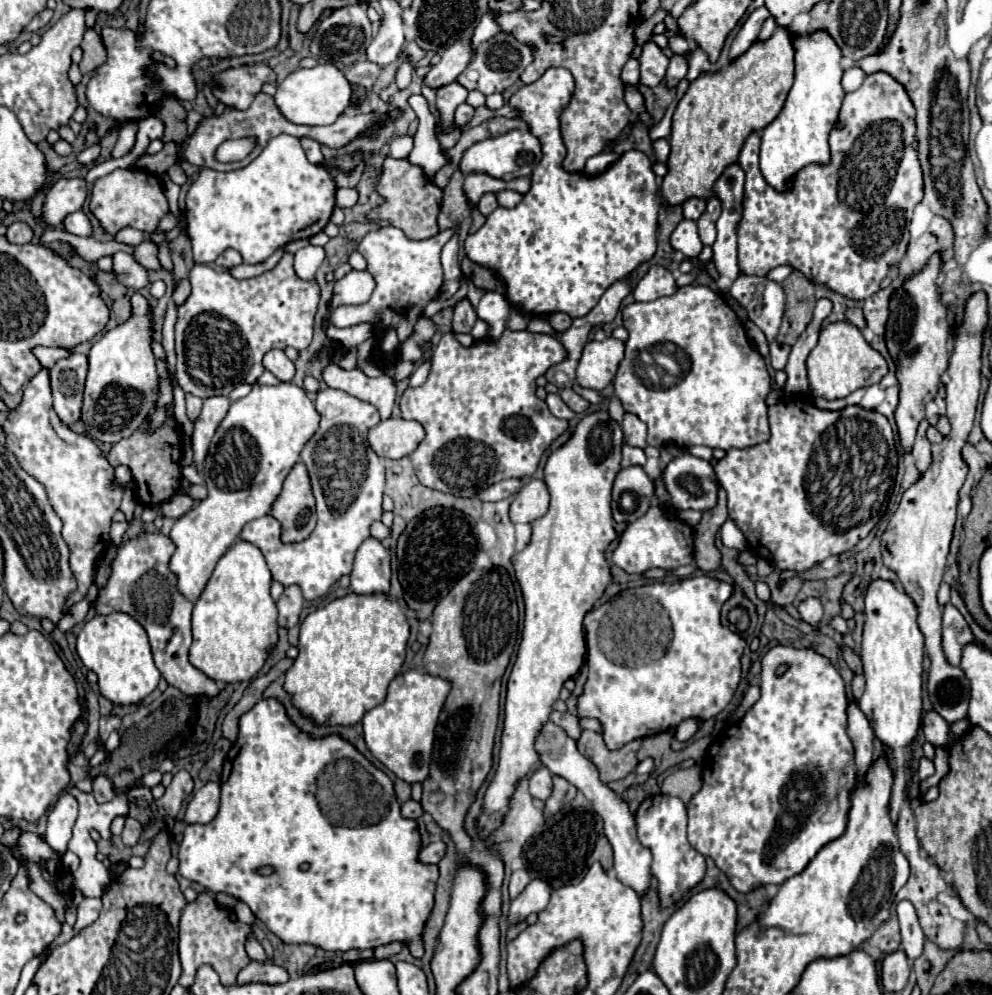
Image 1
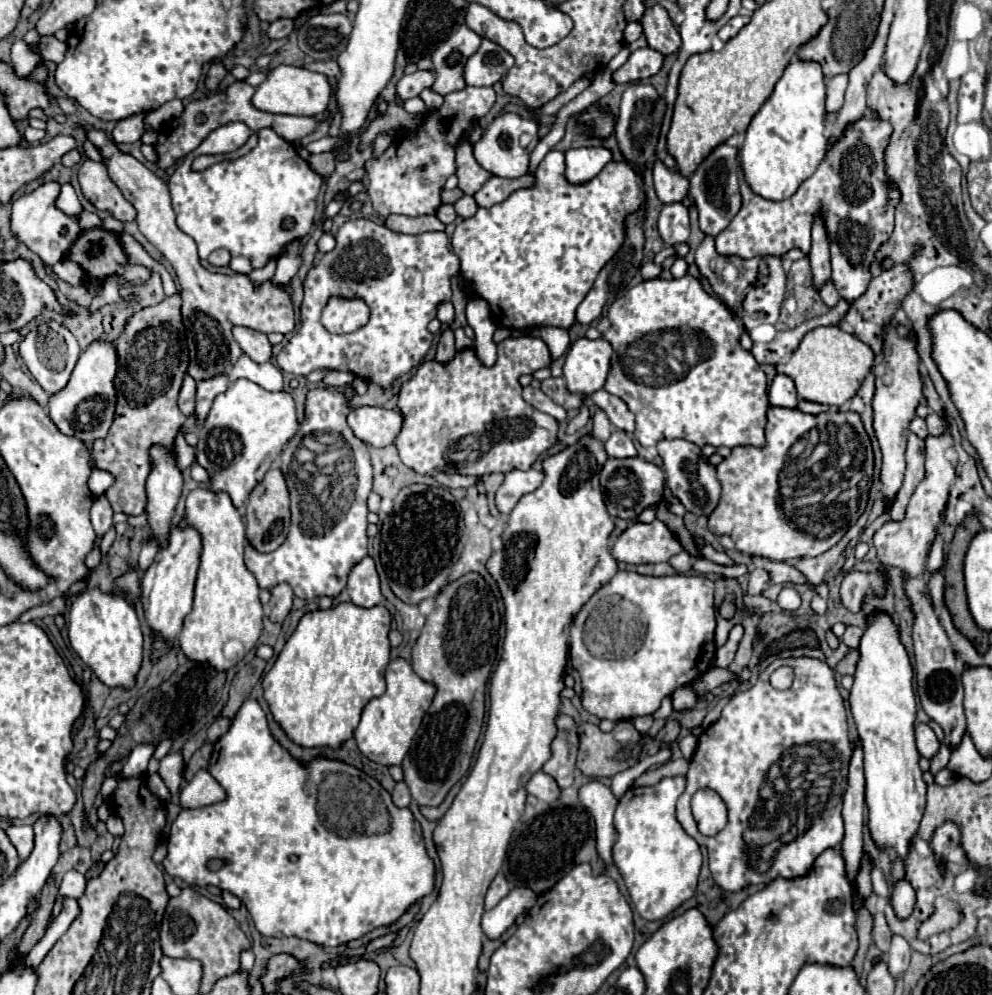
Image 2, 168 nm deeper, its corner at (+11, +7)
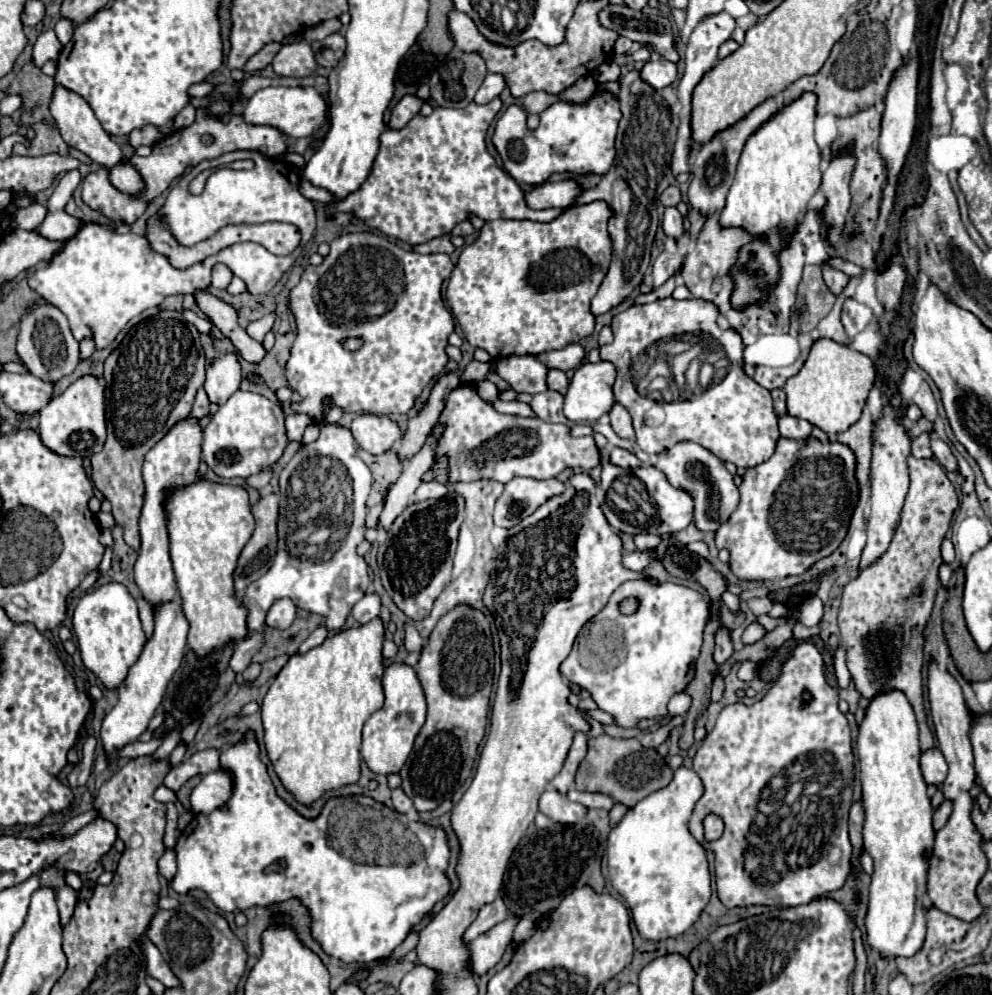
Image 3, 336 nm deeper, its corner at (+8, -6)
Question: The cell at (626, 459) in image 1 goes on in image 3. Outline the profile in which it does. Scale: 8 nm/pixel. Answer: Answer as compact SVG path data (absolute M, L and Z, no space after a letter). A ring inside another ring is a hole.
M614 447L612 453L610 453L610 461L618 467L626 467L626 469L634 469L640 465L638 457L626 449L620 449L620 447Z

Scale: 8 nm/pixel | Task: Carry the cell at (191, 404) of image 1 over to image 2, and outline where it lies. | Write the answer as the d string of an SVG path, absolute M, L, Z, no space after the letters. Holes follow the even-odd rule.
M191 376L185 378L185 384L179 392L179 408L185 416L191 416L195 412L195 380Z

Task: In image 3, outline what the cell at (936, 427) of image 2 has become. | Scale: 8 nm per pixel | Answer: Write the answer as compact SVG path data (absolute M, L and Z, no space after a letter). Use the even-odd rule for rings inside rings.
M932 435L932 453L934 453L934 459L936 459L946 471L956 471L958 465L956 465L956 459L954 459L950 447L948 447L942 439L938 439L936 435Z

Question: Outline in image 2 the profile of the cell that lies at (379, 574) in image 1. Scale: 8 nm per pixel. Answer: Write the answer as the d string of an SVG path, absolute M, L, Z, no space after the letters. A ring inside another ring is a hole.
M369 556L353 568L347 582L347 592L351 596L351 602L361 608L373 608L383 602L383 594L379 590L379 576Z

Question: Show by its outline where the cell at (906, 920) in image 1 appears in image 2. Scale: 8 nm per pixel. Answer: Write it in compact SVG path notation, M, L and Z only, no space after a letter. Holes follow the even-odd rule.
M893 936L891 948L889 948L889 958L887 958L887 966L893 978L899 978L911 960L911 948L909 944L905 944L905 940L901 940L901 936Z

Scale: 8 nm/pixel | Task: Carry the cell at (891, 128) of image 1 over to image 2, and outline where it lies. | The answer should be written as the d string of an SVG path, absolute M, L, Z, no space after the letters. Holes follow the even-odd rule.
M857 120L857 124L853 124L853 128L849 128L833 148L829 148L817 172L807 178L791 198L781 202L753 196L745 180L739 180L743 206L729 226L715 238L717 250L725 256L749 258L765 256L765 252L783 256L797 246L807 254L811 248L813 216L821 214L827 222L831 244L831 278L841 298L853 304L869 286L869 266L875 260L875 252L893 232L893 200L897 200L897 188L887 184L883 162L885 144L889 144L891 132L893 128L885 120Z

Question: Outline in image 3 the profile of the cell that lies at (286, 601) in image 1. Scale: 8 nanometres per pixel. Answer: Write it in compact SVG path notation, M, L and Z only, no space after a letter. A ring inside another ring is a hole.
M278 599L266 615L266 625L282 631L288 629L294 619L296 619L296 605L290 599Z

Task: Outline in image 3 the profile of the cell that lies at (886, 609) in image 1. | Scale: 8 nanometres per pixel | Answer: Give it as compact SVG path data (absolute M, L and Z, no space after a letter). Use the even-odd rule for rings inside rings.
M898 689L876 695L858 729L858 761L862 805L866 811L864 851L874 859L870 901L866 915L866 941L884 957L914 955L926 935L922 887L926 885L928 855L932 851L932 805L920 771L918 721L912 703Z

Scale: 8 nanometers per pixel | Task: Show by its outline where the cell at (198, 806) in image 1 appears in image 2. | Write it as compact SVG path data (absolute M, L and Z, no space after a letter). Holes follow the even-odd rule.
M199 770L193 780L181 790L181 806L183 808L199 808L221 802L225 798L225 790L219 782L207 772Z

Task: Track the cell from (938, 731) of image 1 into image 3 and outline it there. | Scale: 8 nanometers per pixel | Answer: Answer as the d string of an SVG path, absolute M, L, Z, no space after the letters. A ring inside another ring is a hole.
M938 747L924 751L920 757L920 765L922 765L922 775L926 783L934 783L934 785L944 783L946 773L948 773L948 763L944 761L944 755Z

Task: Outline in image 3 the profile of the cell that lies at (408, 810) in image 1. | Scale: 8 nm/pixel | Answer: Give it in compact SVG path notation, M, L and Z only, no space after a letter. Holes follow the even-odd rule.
M402 789L392 791L392 803L394 803L394 809L398 813L408 813L408 809L412 807L412 799Z

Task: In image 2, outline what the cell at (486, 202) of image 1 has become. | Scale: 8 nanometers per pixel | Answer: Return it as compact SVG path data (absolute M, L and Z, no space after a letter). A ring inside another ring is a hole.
M463 196L461 200L457 200L453 204L453 208L455 208L455 212L457 212L459 218L471 218L477 212L477 204L475 204L473 196Z

